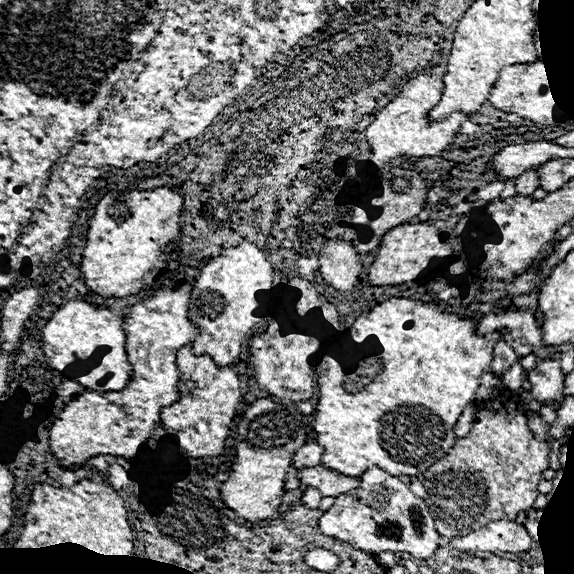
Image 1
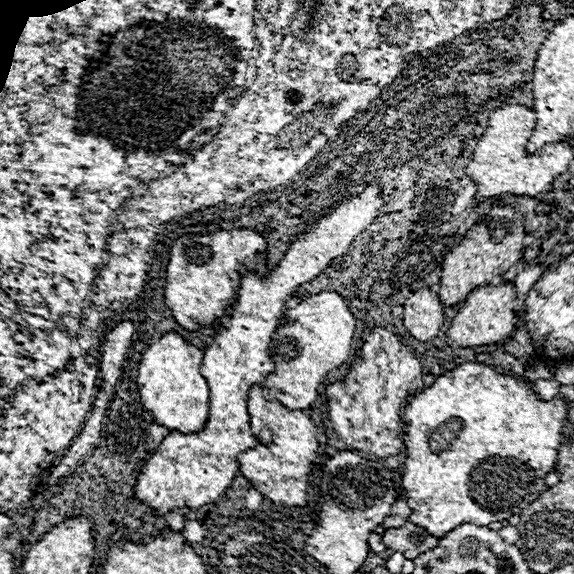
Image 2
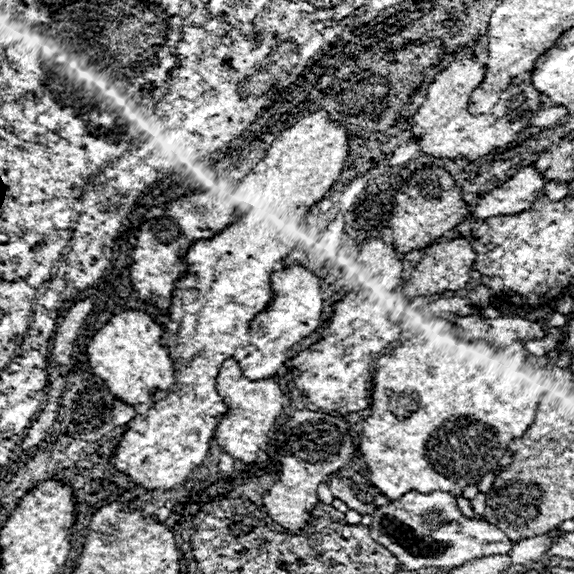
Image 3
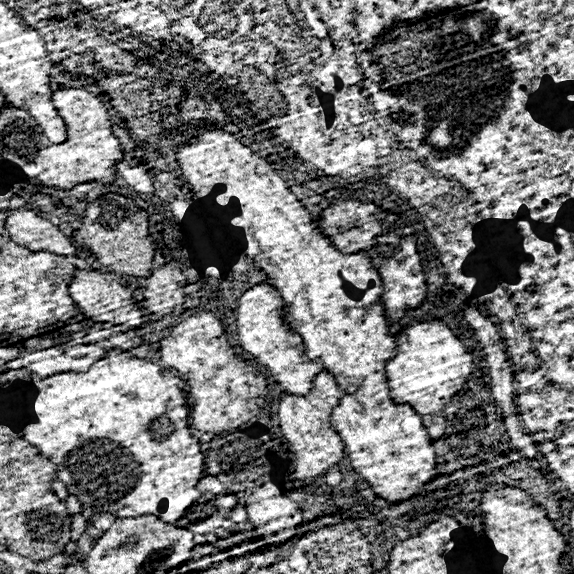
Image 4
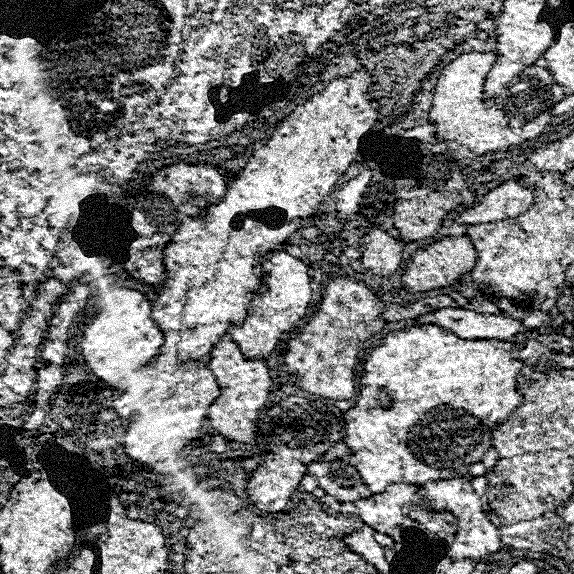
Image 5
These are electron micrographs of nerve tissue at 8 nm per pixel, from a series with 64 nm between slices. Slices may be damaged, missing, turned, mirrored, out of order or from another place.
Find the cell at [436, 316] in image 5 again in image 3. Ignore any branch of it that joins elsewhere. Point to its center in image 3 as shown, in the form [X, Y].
[504, 332]

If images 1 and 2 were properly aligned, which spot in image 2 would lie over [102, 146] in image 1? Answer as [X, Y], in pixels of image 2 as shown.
[179, 193]

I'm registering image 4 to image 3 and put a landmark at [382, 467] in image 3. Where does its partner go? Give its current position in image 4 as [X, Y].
[177, 489]

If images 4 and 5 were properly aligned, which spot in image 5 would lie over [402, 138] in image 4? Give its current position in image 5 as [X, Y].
[142, 111]

